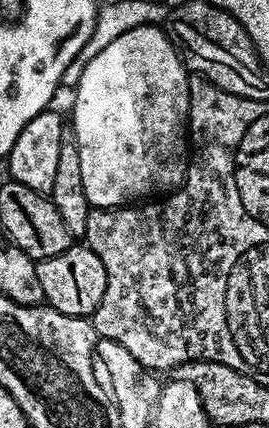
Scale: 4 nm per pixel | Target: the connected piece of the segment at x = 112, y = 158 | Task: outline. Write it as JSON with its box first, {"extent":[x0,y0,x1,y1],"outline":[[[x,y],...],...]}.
{"extent":[72,25,189,209],"outline":[[[143,25],[119,35],[87,63],[75,94],[72,136],[79,147],[83,191],[92,208],[115,209],[138,199],[168,195],[185,184],[189,77],[164,28]]]}

